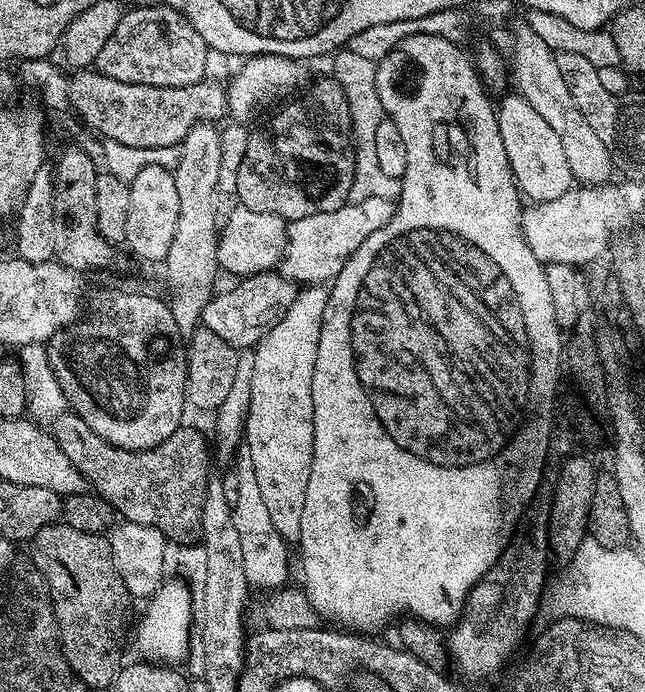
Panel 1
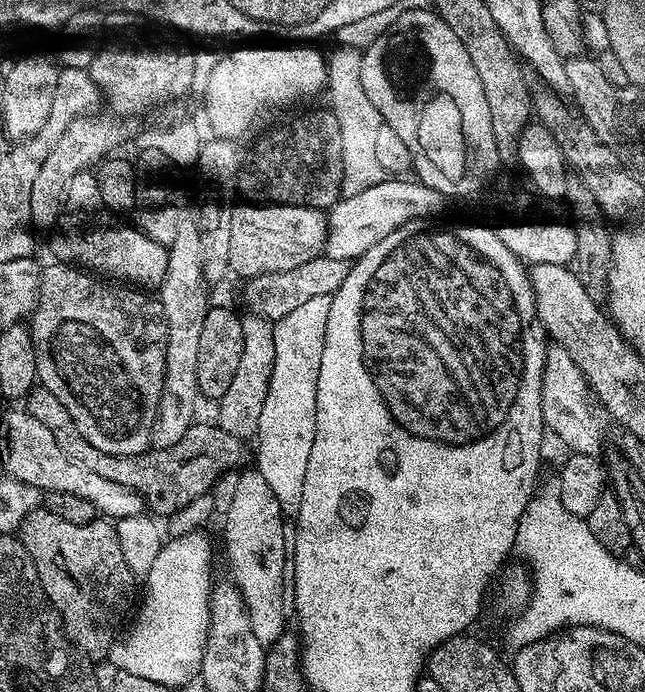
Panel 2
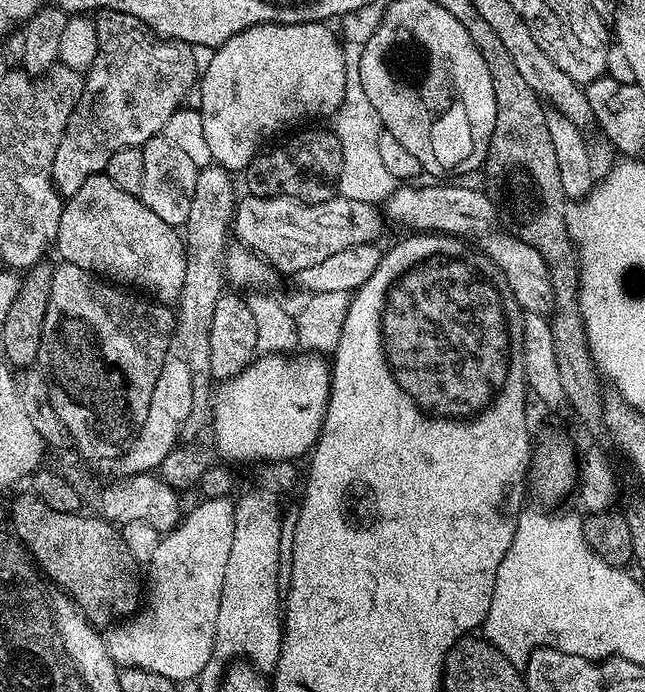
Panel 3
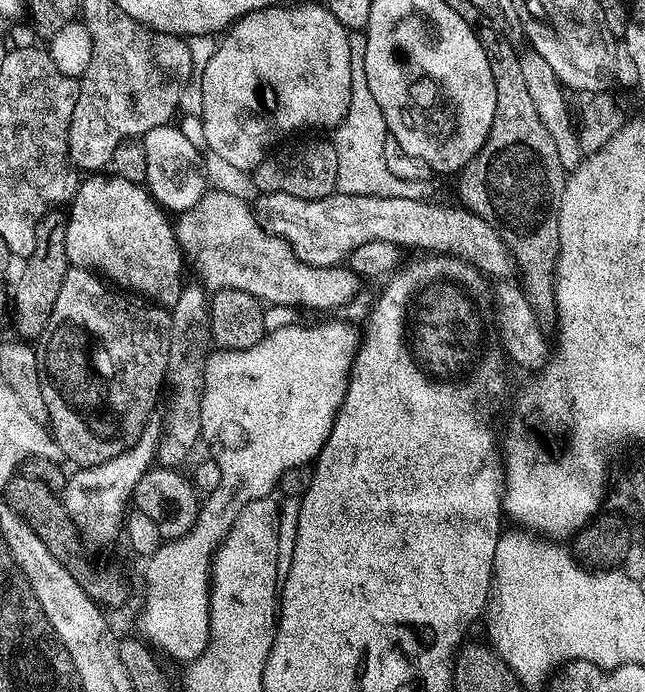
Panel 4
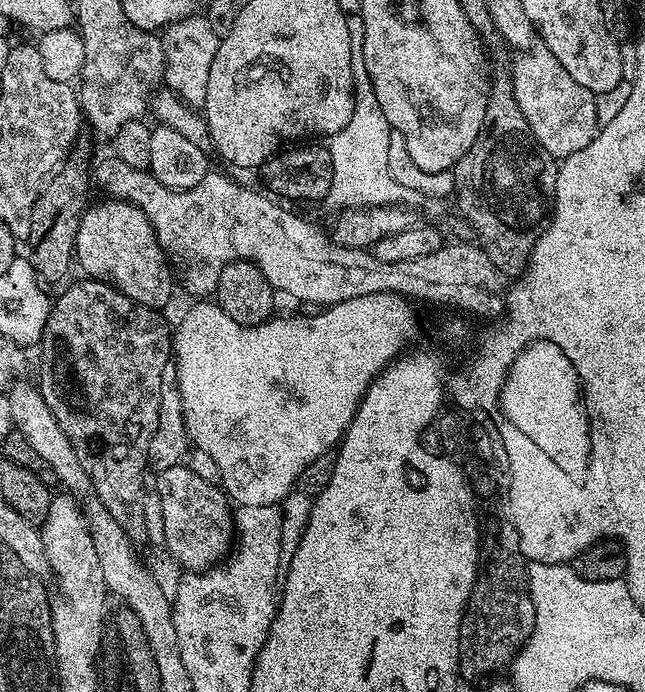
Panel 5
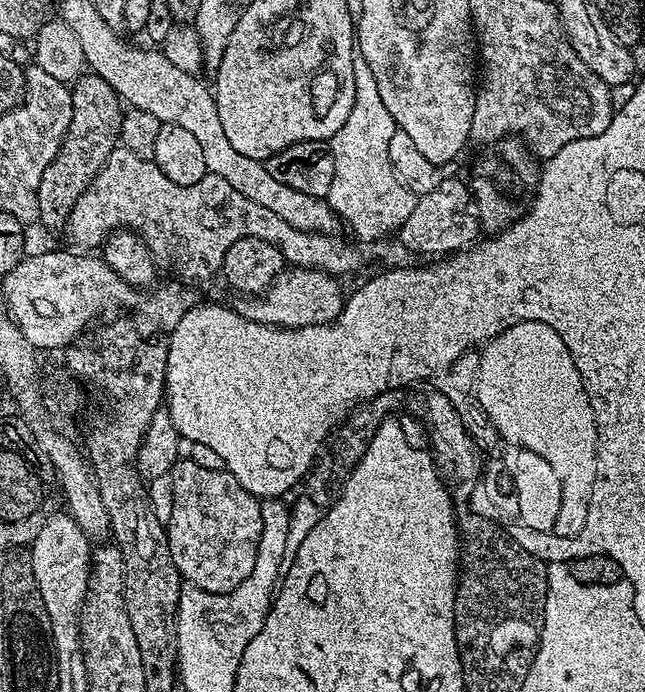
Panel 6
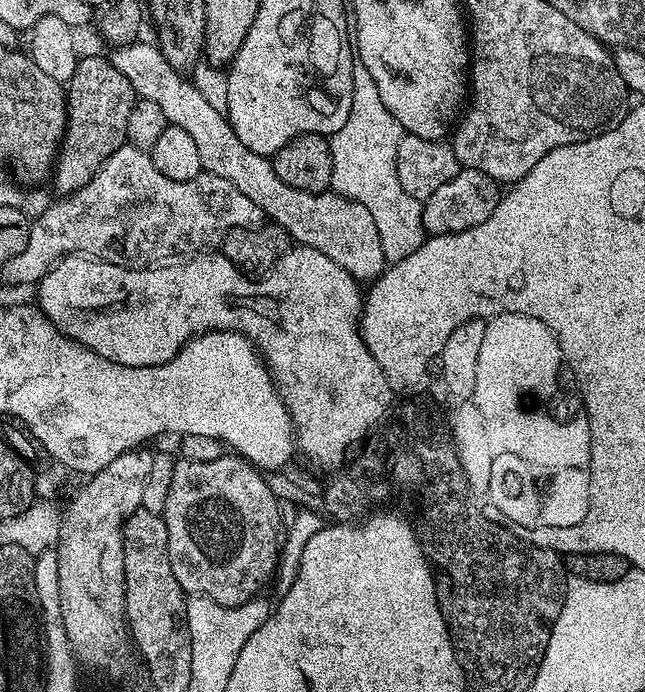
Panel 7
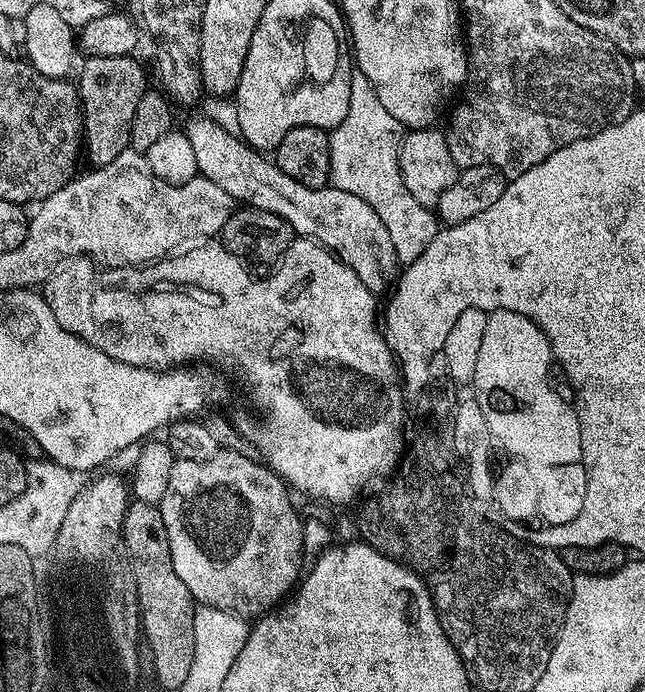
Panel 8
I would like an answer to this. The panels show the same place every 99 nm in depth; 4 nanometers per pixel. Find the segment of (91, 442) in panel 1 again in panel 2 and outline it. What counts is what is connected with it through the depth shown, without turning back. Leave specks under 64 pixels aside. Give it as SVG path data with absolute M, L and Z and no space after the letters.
M39 386L32 388L26 397L26 410L34 414L34 418L38 418L38 422L42 422L46 430L50 430L50 434L54 434L54 442L58 442L58 447L62 449L62 454L66 454L66 458L71 458L73 462L78 462L78 466L83 466L102 478L110 478L110 482L118 482L134 490L144 499L149 509L153 508L151 511L157 517L171 517L184 506L189 506L194 498L211 492L212 485L221 474L239 469L242 466L240 464L250 456L243 441L232 439L212 422L193 422L190 430L186 430L186 434L182 434L182 438L178 438L174 446L153 447L147 452L139 452L137 456L111 456L90 446L90 442L86 442L82 434L78 434L74 418L70 418L66 406L62 406L62 402L58 402L58 398L50 394L50 390Z

